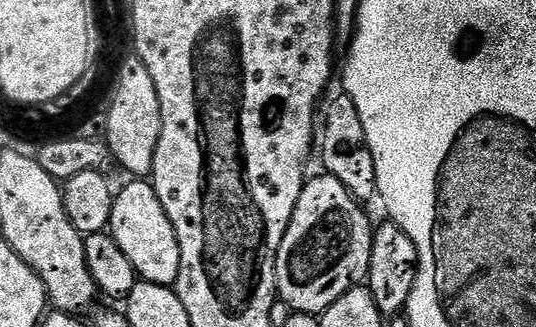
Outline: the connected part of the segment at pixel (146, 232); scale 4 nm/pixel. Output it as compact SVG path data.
M130 181L123 191L119 190L115 194L108 234L116 241L116 245L120 245L124 257L132 261L139 280L165 287L174 286L180 269L180 241L176 241L176 229L172 229L172 221L168 221L168 213L164 213L164 205L160 205L160 197L156 197L153 182Z

